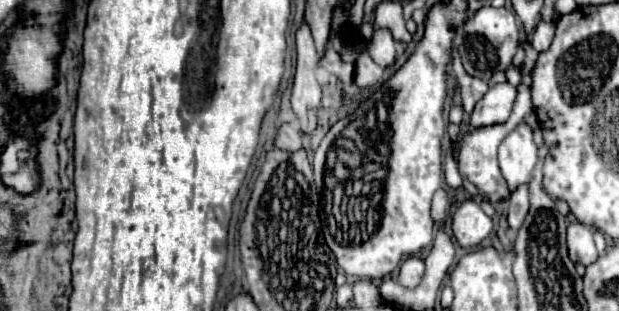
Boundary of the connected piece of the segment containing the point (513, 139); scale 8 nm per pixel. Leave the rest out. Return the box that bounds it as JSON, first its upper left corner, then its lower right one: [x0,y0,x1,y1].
[499,122,537,192]

